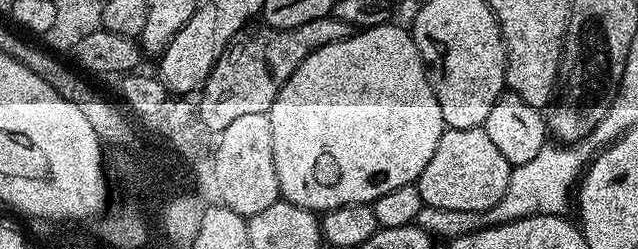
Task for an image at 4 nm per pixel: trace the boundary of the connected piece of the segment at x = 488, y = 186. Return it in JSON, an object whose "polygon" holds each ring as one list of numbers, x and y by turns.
{"polygon":[[483,127,479,129,445,128,430,163,422,171,419,179,420,194,425,205,442,207,446,211,474,211,485,213,502,199,506,183,510,179,513,166,494,147,490,135]]}

